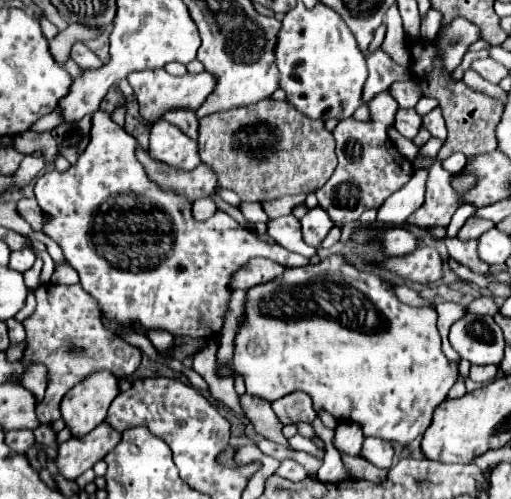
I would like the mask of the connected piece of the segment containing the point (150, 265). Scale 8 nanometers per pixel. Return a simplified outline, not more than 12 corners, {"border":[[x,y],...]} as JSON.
{"border":[[93,113],[35,183],[115,335],[219,335],[251,257],[303,255],[195,221],[135,137]]}

